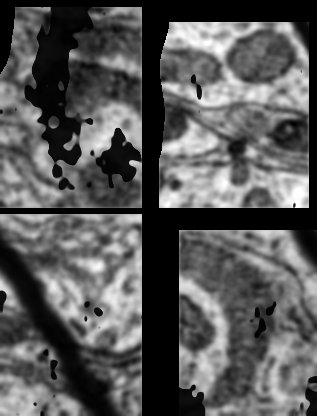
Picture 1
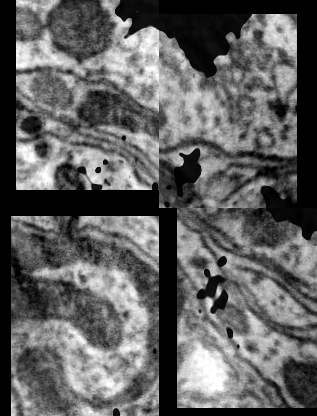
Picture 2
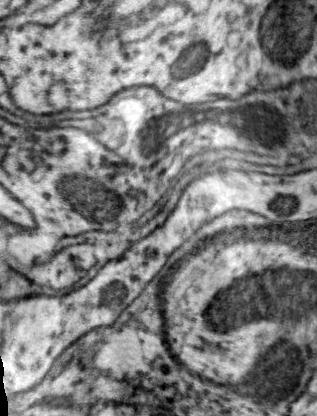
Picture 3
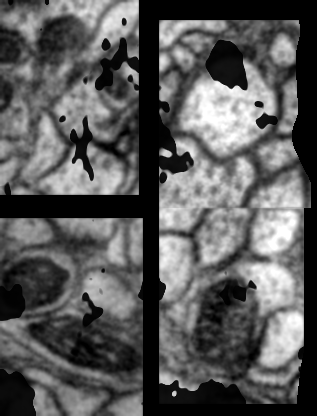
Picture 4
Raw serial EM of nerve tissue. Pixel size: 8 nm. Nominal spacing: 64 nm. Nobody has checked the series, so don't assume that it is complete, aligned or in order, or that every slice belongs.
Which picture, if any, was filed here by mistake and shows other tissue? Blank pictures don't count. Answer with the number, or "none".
4

